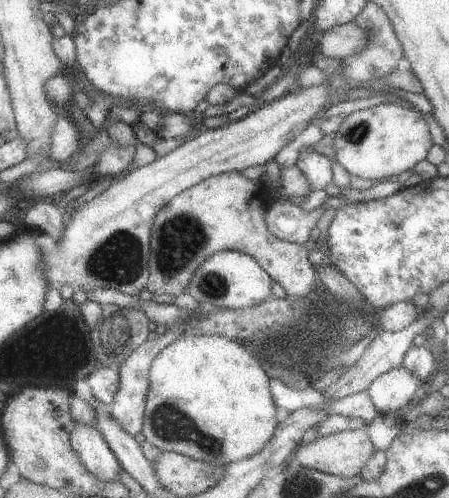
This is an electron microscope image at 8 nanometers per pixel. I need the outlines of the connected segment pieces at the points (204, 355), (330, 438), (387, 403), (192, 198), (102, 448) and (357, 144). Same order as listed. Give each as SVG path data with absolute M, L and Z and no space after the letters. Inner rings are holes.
M217 334L192 335L180 338L180 340L176 339L166 346L166 348L162 349L162 352L154 358L154 362L150 366L150 388L148 388L148 394L146 394L144 422L142 422L141 433L144 434L146 441L150 442L152 446L160 448L160 450L183 454L188 456L188 458L194 458L194 460L203 460L209 463L214 462L216 465L228 465L252 456L252 454L260 452L272 440L272 436L274 436L276 429L279 427L279 410L270 394L270 379L262 368L262 364L240 342L236 342L236 340L230 340L226 336Z
M348 429L316 437L307 444L300 445L293 451L288 460L289 464L298 465L308 469L315 469L331 476L359 477L367 460L374 454L375 446L372 444L366 431L362 429Z
M402 365L387 370L375 378L367 388L368 396L376 410L398 412L424 383Z
M242 171L209 176L186 188L158 210L149 240L149 277L146 288L152 294L178 296L186 293L194 272L212 254L224 250L242 252L256 262L290 296L315 298L323 291L317 266L310 263L302 244L276 238L266 226L266 211L276 198L259 180L248 180Z
M74 422L71 445L78 455L78 460L84 464L84 468L92 472L96 478L100 478L102 482L120 480L120 462L96 427Z
M382 103L345 115L333 134L333 162L340 164L350 176L386 181L412 169L426 159L433 137L425 114L416 107L399 103Z

